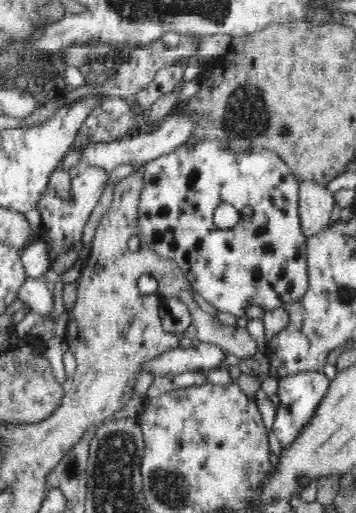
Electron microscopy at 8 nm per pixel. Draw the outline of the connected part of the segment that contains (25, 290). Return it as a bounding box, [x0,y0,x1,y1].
[18,278,56,318]

